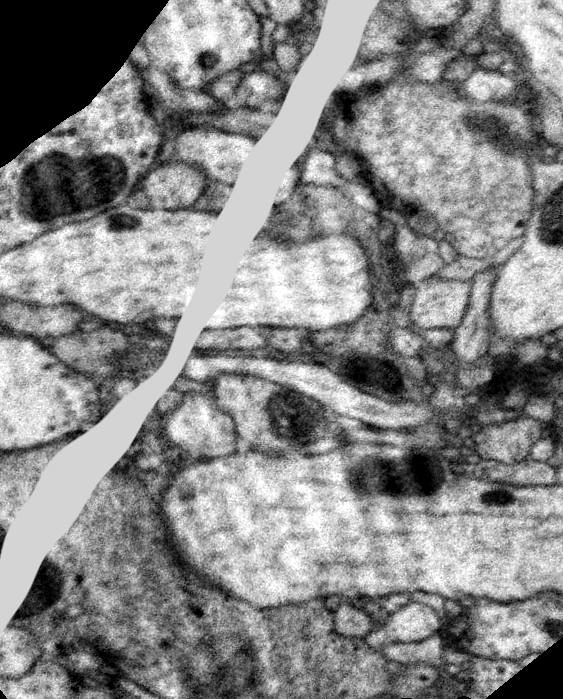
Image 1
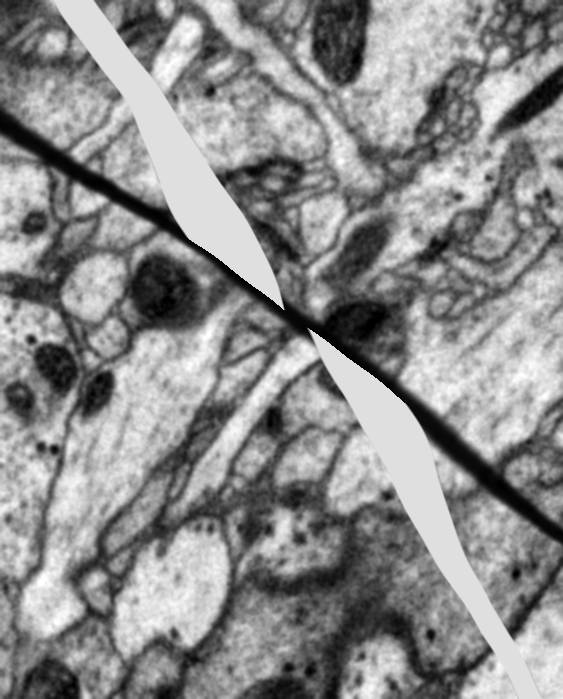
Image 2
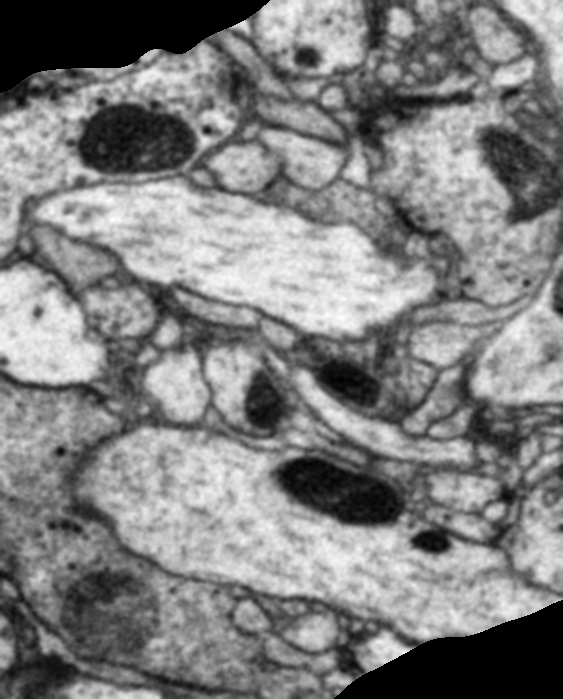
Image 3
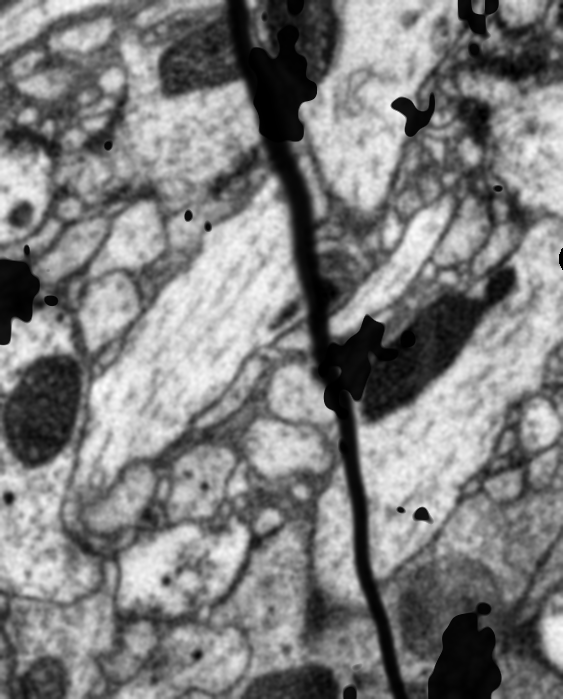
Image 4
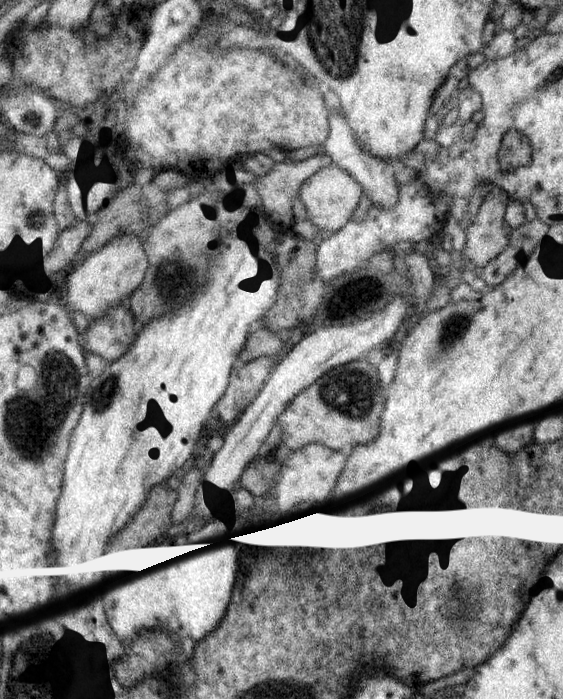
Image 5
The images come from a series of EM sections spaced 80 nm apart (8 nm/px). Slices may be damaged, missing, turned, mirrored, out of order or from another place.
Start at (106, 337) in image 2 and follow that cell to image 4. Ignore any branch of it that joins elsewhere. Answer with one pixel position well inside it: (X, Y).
(110, 307)

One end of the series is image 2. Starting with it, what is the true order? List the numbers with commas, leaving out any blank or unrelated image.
2, 5, 1, 3, 4

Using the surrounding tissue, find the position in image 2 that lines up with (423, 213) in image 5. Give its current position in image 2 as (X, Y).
(417, 226)

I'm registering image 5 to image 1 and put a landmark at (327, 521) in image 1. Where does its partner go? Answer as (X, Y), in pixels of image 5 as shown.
(439, 433)

